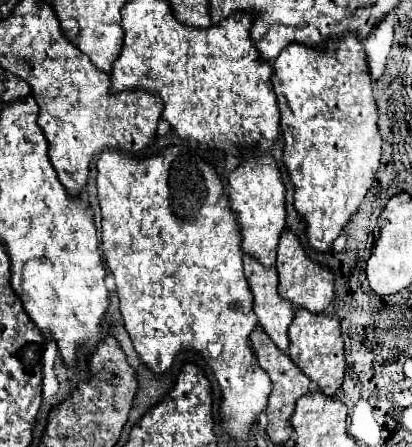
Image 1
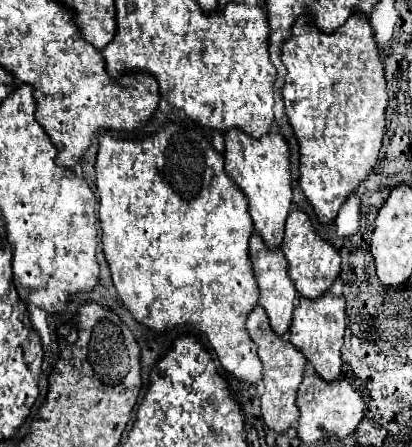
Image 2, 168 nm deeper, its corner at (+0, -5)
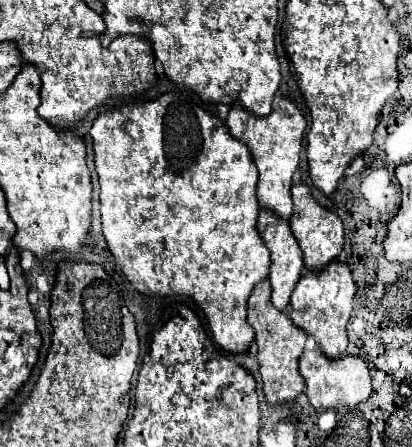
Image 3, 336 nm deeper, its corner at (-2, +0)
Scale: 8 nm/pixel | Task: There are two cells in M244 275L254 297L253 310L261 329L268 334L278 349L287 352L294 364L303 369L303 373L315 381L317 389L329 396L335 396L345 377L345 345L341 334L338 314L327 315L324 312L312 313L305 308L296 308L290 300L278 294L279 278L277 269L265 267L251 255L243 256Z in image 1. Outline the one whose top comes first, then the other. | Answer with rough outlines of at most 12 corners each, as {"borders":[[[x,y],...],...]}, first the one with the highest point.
{"borders":[[[244,254],[258,324],[287,352],[296,306],[278,294],[276,267]],[[296,308],[287,355],[335,396],[345,377],[338,314]]]}

